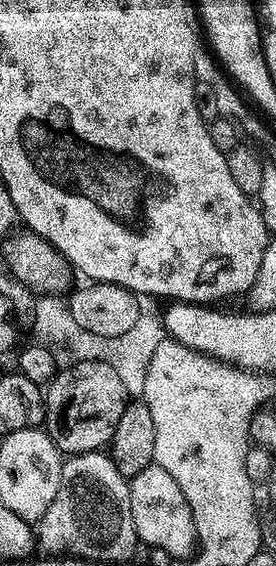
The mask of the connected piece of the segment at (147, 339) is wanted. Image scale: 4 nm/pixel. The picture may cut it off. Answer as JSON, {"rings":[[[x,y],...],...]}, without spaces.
{"rings":[[[149,305],[142,306],[141,313],[137,321],[135,321],[134,327],[127,329],[126,333],[121,333],[117,337],[107,338],[99,337],[98,334],[87,333],[81,326],[73,328],[73,331],[66,333],[67,345],[63,348],[64,354],[68,354],[68,359],[72,364],[85,363],[86,360],[101,359],[105,364],[111,365],[115,369],[119,377],[122,378],[126,391],[130,396],[138,396],[143,387],[143,381],[146,379],[146,367],[149,364],[150,357],[153,356],[155,349],[158,345],[163,343],[167,337],[167,332],[164,327],[164,320],[159,311],[155,311],[149,308]]]}

